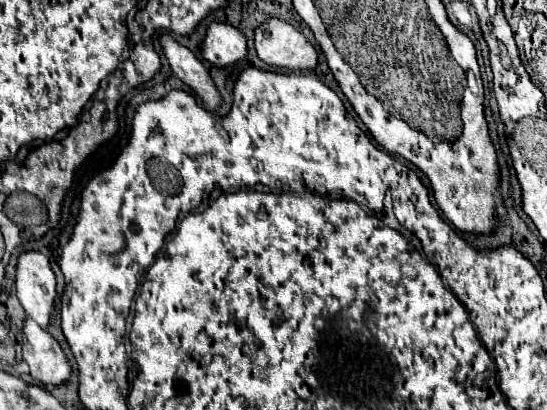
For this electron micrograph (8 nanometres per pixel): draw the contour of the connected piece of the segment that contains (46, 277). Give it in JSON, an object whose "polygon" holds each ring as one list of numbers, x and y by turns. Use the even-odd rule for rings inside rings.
{"polygon":[[25,252,19,256,17,264,17,298,25,310,25,314,35,320,41,328,47,328,57,280,49,266,49,258,41,252]]}

